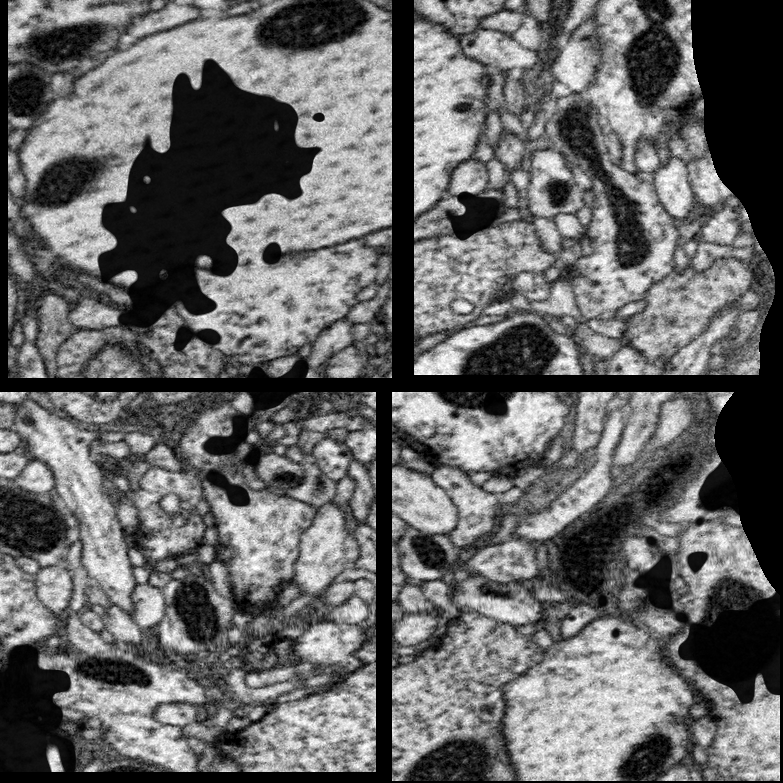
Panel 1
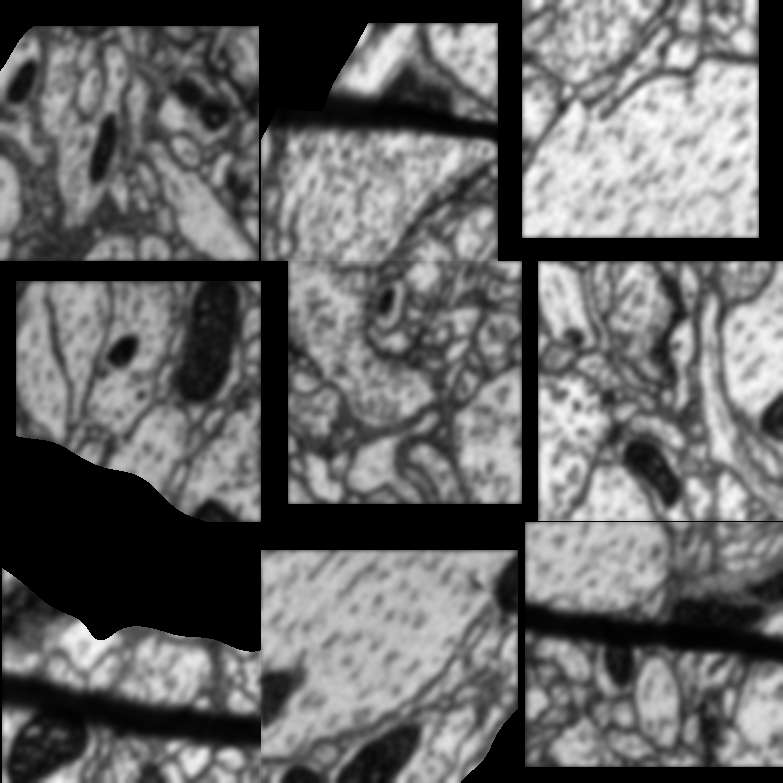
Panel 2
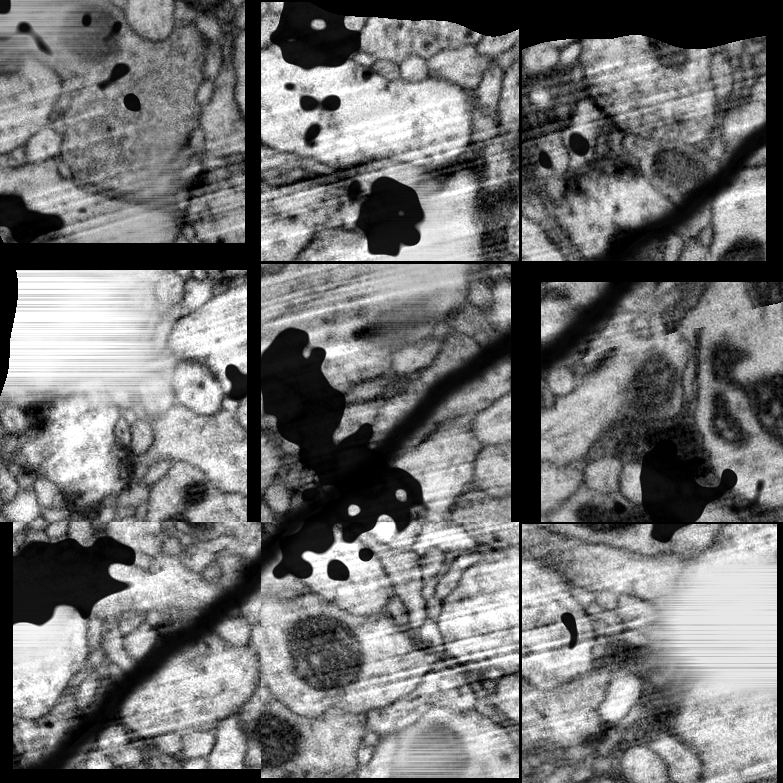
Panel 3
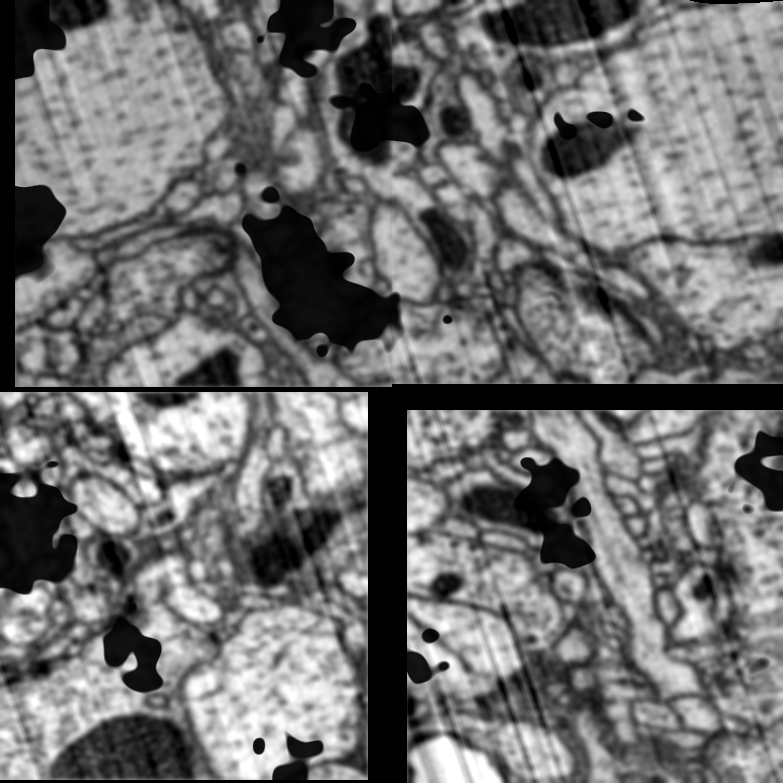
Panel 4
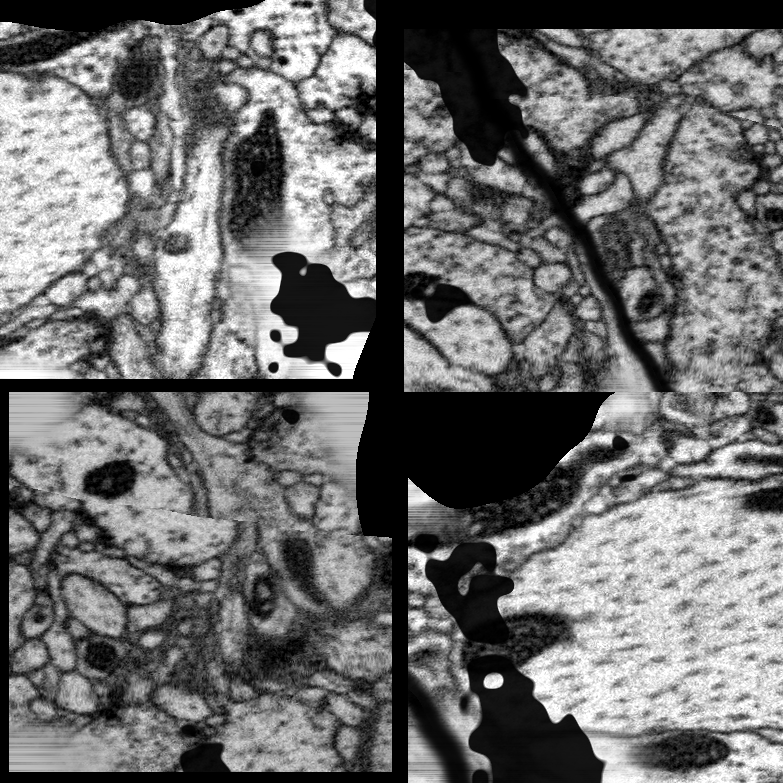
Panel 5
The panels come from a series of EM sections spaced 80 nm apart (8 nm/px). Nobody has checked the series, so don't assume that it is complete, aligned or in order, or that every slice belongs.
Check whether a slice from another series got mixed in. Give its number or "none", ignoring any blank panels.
3

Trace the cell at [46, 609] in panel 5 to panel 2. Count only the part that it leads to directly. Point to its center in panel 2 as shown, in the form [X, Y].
[632, 746]

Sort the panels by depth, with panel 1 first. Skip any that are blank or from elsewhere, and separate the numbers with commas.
1, 2, 4, 5

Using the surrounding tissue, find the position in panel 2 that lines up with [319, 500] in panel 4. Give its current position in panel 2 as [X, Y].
[778, 601]

